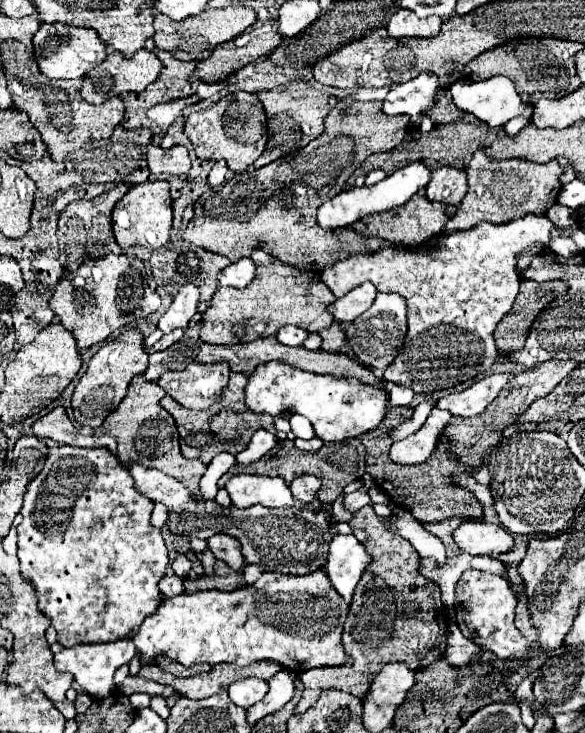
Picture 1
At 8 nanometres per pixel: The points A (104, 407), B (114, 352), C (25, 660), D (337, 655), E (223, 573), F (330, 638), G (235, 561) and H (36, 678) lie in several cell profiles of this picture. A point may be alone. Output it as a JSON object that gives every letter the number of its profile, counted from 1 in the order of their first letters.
{"A":1,"B":1,"C":2,"D":3,"E":4,"F":3,"G":5,"H":2}

